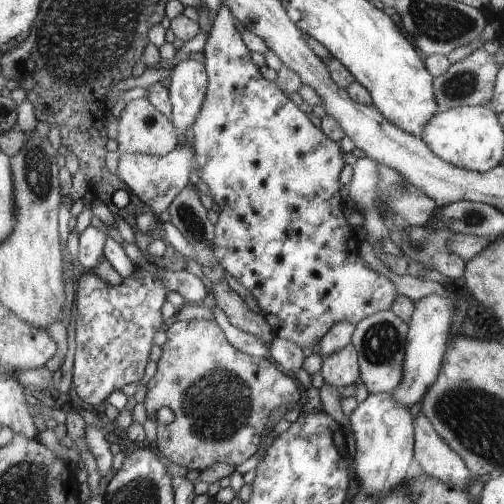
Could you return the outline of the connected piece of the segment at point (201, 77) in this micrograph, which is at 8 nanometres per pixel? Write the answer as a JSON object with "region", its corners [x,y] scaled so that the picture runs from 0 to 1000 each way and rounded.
{"region":[[[365,117],[339,139],[333,167],[341,206],[337,236],[363,264],[391,238],[411,171],[413,147],[403,123]]]}

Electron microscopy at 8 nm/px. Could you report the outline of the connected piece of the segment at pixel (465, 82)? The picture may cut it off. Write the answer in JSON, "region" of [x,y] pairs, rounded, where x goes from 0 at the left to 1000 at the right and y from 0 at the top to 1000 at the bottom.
{"region":[[[958,91],[917,119],[895,125],[893,135],[877,151],[859,153],[859,179],[873,216],[883,220],[929,208],[968,210],[978,192],[988,137],[980,111],[968,107]]]}

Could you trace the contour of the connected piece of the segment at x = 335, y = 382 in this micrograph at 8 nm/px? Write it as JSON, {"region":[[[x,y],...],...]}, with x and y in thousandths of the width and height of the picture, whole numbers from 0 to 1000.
{"region":[[[698,681],[687,690],[671,694],[667,702],[655,702],[643,710],[637,736],[643,762],[651,762],[669,774],[706,762],[714,746],[714,720],[710,700]]]}

